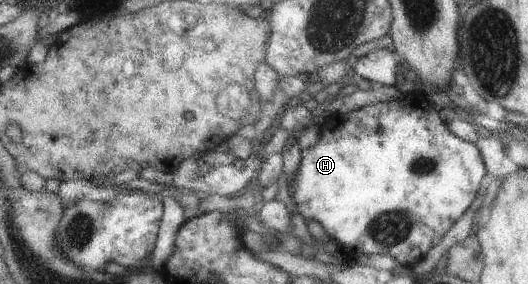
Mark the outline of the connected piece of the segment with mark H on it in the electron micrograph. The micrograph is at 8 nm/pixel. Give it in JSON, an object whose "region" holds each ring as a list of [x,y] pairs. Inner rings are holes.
{"region":[[[403,99],[401,101],[390,101],[390,102],[377,102],[371,103],[371,105],[364,105],[362,108],[355,109],[355,111],[350,111],[349,113],[344,113],[341,115],[340,113],[336,114],[328,114],[323,118],[322,125],[319,125],[319,138],[318,142],[313,146],[308,147],[307,149],[303,149],[299,154],[299,167],[297,167],[297,173],[295,173],[295,177],[293,177],[293,183],[291,183],[291,187],[288,188],[288,195],[290,199],[294,203],[294,209],[302,215],[303,219],[313,220],[319,223],[326,235],[333,239],[335,243],[340,247],[341,253],[345,256],[343,261],[348,263],[348,258],[352,258],[358,256],[359,254],[371,255],[374,253],[389,255],[389,257],[393,257],[395,259],[395,263],[403,266],[411,267],[412,264],[419,260],[424,253],[426,253],[433,245],[439,243],[439,240],[445,234],[445,232],[450,228],[450,225],[455,223],[455,220],[458,219],[462,213],[465,213],[467,207],[471,204],[471,201],[475,199],[477,193],[482,191],[485,181],[485,166],[483,166],[483,161],[481,160],[481,156],[479,155],[479,151],[477,147],[473,143],[469,143],[464,141],[463,139],[459,139],[459,137],[455,137],[453,133],[449,133],[449,129],[444,121],[441,121],[441,117],[437,114],[438,111],[433,110],[431,106],[427,106],[426,108],[417,107],[417,103],[413,106],[413,103],[403,103]]]}

